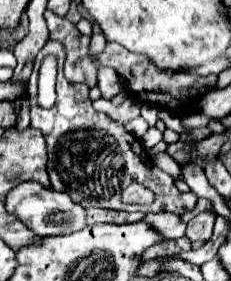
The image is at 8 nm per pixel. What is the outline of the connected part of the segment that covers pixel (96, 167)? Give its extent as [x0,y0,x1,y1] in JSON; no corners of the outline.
[26,41,198,215]

